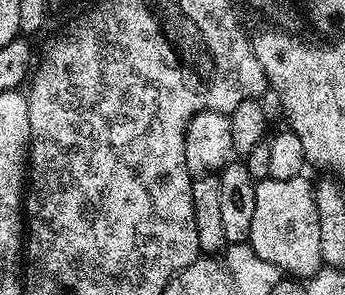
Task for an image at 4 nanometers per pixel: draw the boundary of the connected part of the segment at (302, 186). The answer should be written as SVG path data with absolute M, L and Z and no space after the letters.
M305 176L267 179L254 186L256 212L252 214L249 245L256 255L294 279L309 279L324 267L320 255L320 215L314 202L314 186Z

